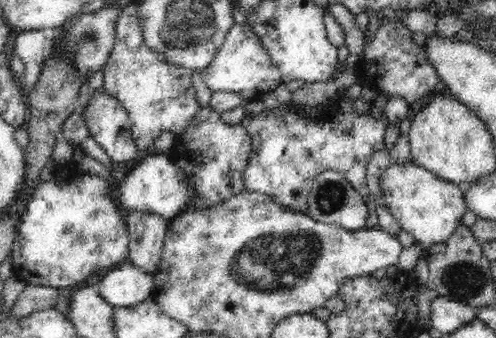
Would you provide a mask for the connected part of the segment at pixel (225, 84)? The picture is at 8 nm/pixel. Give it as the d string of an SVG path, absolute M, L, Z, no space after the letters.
M235 23L215 54L215 58L201 72L207 87L212 92L235 92L243 101L260 100L263 95L275 90L283 83L280 71L271 62L271 57L262 46L259 36L246 23Z

